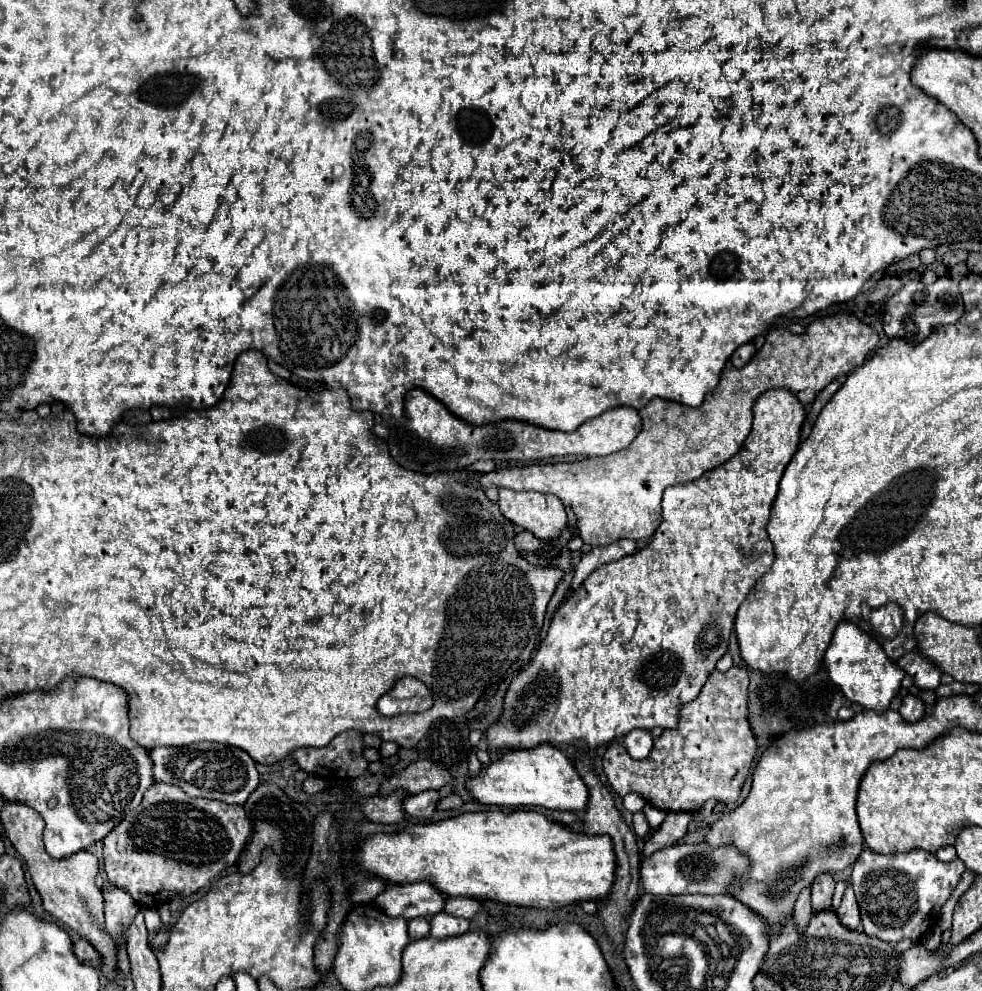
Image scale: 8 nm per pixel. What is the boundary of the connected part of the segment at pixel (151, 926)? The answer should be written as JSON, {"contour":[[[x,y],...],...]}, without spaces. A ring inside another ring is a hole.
{"contour":[[[142,908],[142,912],[146,916],[146,928],[148,928],[148,932],[158,932],[160,926],[162,926],[160,912],[158,910],[150,910],[150,908]]]}

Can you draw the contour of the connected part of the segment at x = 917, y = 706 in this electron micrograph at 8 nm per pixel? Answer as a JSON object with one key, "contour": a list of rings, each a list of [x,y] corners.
{"contour":[[[906,696],[898,708],[898,714],[906,722],[916,722],[924,716],[924,702],[918,696]]]}

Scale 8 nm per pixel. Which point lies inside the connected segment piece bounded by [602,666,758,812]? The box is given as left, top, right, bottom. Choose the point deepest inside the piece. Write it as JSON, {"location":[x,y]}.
{"location":[709,755]}

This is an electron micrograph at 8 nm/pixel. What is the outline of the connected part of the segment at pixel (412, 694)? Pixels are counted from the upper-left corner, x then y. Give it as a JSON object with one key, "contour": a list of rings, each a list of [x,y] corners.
{"contour":[[[404,676],[386,692],[376,708],[380,714],[422,713],[432,707],[432,693],[418,678]]]}

